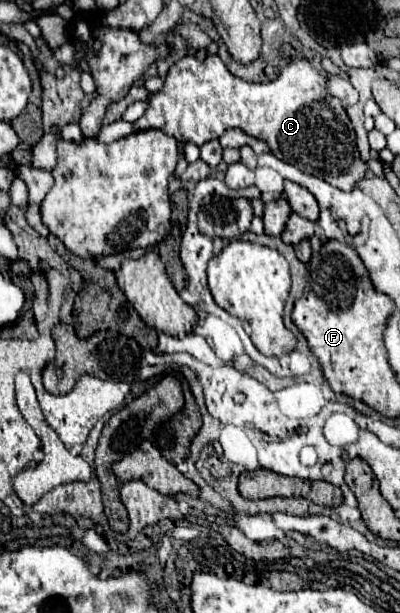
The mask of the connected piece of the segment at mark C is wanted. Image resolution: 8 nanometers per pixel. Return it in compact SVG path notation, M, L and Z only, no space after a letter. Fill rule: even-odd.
M208 55L206 59L198 57L182 57L176 61L166 75L164 89L148 97L150 109L134 123L134 129L162 129L166 135L182 139L186 143L196 143L198 147L204 145L210 139L218 139L226 129L242 129L246 135L252 135L256 139L262 139L270 145L270 151L278 155L278 159L286 163L294 163L300 171L306 171L310 175L318 175L326 183L350 191L360 179L364 179L364 173L368 165L360 159L360 153L356 149L356 137L352 123L346 115L346 109L342 107L338 97L332 97L326 91L326 75L312 67L308 59L294 59L290 61L278 75L278 79L270 83L248 83L238 77L234 77L218 55Z

